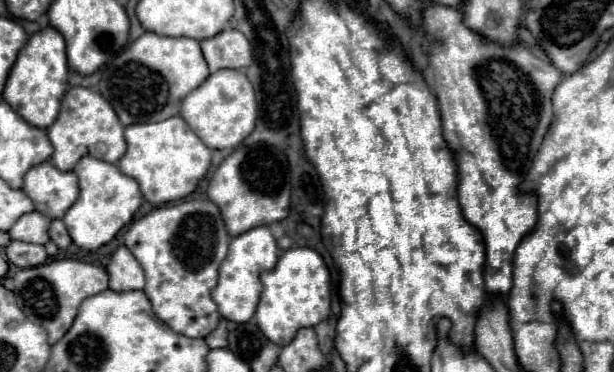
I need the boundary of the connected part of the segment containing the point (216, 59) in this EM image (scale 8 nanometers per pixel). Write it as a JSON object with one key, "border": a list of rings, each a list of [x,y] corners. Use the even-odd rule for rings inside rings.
{"border":[[[226,29],[210,39],[200,41],[200,47],[210,71],[218,71],[222,67],[246,69],[252,65],[250,41],[236,29]]]}

